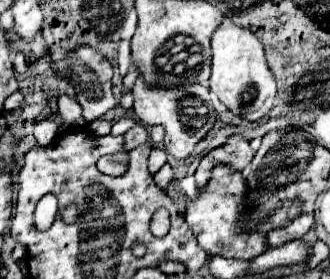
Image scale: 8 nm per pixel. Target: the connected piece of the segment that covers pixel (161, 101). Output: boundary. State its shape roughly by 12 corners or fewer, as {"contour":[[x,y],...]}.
{"contour":[[138,77],[134,113],[164,125],[164,145],[186,159],[218,117],[204,85],[148,89]]}

